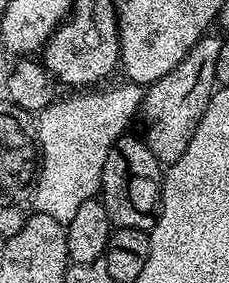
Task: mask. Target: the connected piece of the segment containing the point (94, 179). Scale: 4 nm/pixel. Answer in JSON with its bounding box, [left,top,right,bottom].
[33,81,143,225]

